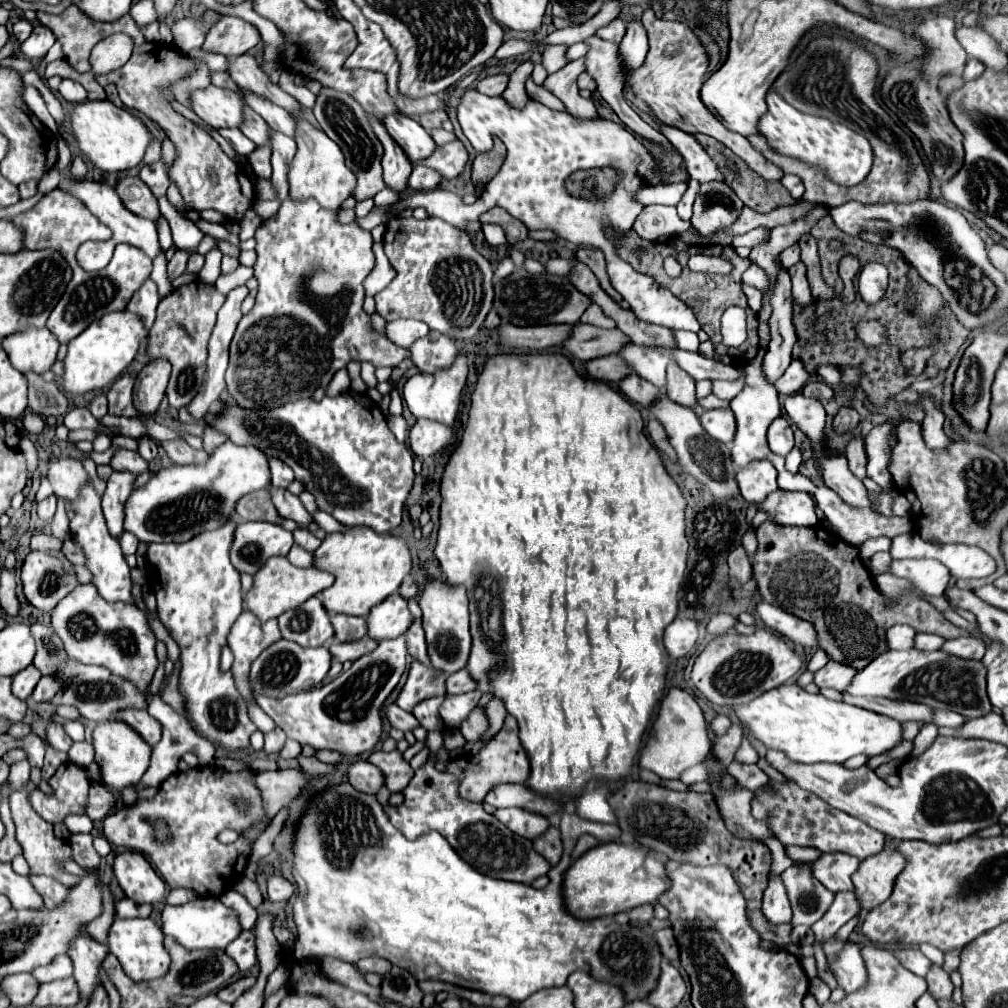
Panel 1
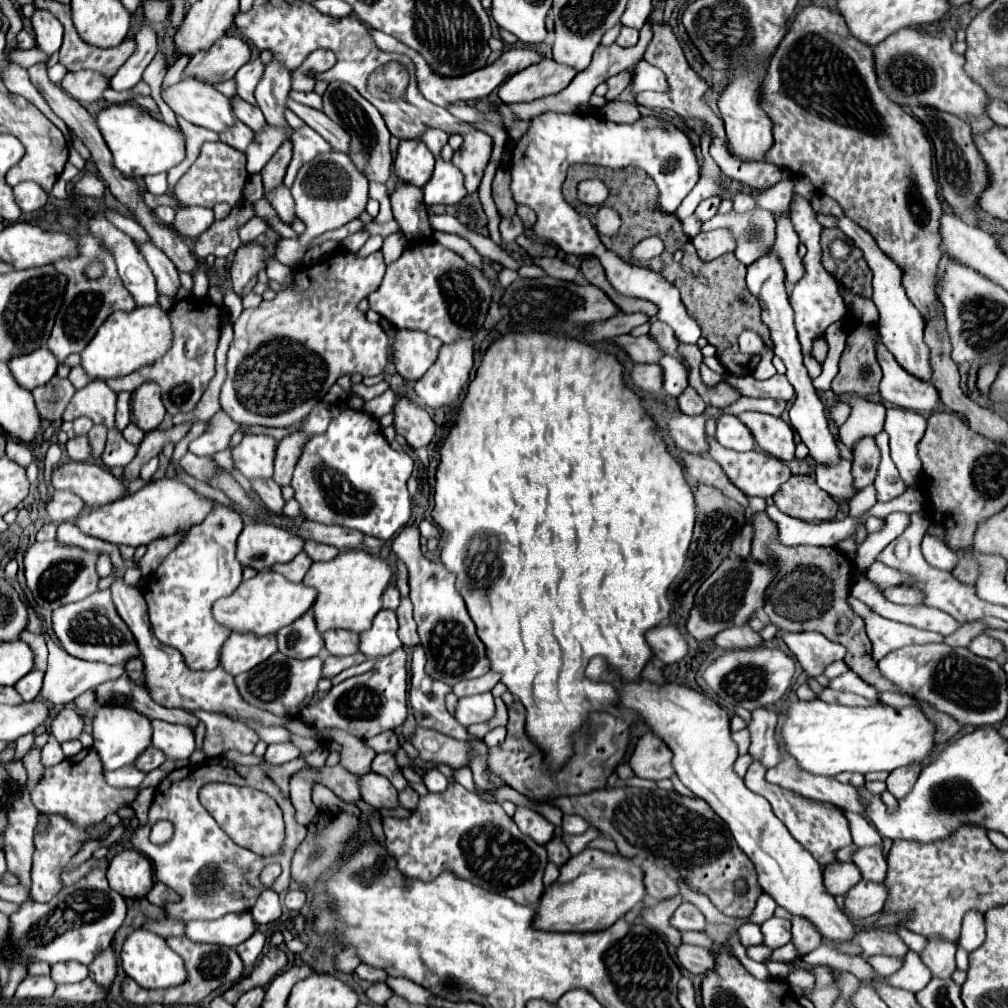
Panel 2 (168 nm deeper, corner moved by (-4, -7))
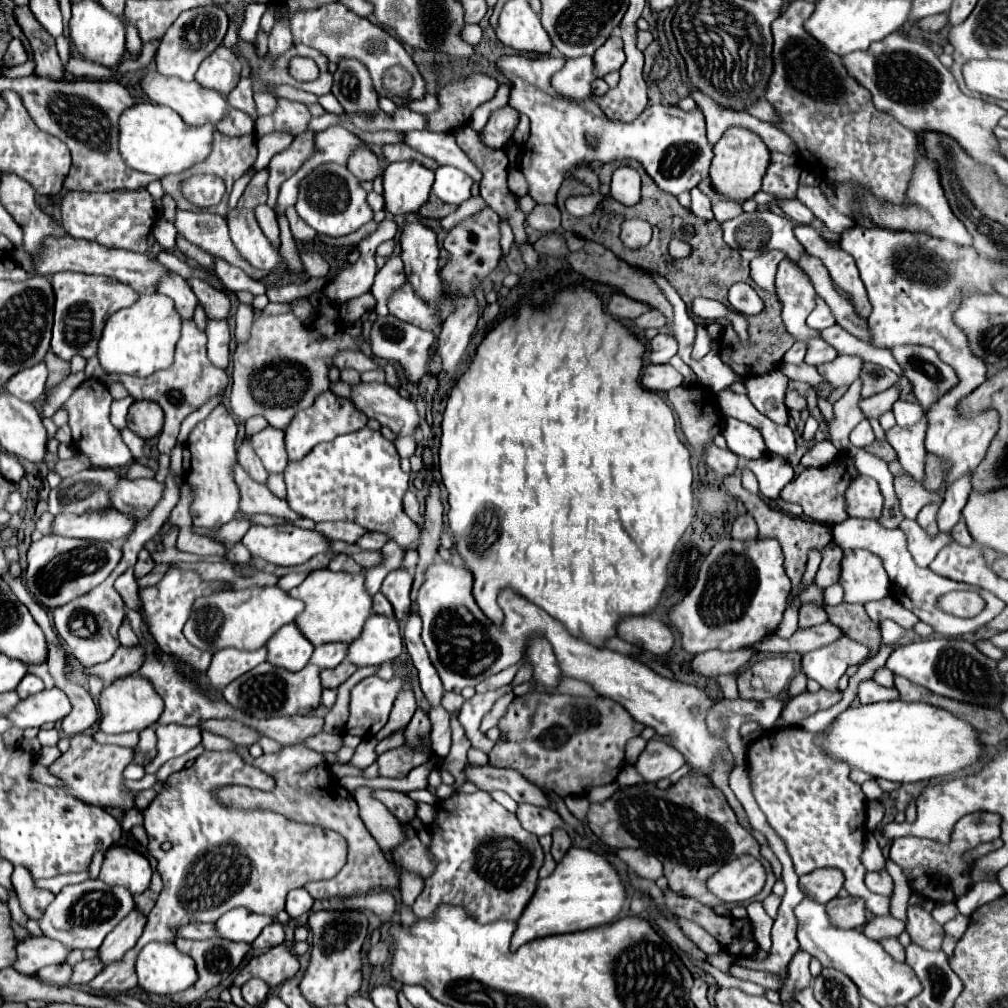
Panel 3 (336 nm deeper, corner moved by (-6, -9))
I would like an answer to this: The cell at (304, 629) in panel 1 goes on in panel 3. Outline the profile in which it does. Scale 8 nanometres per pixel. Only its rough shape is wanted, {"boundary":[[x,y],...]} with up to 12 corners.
{"boundary":[[295,623],[267,641],[267,661],[303,669],[313,645]]}

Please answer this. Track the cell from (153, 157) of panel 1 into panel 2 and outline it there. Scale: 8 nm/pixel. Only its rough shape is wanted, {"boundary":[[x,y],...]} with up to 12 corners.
{"boundary":[[165,173],[145,177],[147,191],[163,195],[167,191]]}

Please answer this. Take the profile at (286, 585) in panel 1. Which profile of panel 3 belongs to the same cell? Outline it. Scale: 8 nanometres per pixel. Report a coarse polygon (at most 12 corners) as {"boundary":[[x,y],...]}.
{"boundary":[[273,587],[199,597],[195,647],[261,649],[305,603]]}

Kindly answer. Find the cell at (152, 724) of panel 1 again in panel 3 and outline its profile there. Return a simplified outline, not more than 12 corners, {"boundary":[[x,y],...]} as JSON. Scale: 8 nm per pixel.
{"boundary":[[157,725],[157,773],[201,743],[199,727]]}

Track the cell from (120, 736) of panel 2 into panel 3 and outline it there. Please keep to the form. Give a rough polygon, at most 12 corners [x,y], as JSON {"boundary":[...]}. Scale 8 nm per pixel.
{"boundary":[[127,675],[99,695],[99,729],[143,731],[163,701],[147,679]]}

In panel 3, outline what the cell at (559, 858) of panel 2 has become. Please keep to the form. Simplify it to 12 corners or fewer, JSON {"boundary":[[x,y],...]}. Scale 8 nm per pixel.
{"boundary":[[559,829],[553,831],[551,855],[559,863],[567,849],[571,837]]}

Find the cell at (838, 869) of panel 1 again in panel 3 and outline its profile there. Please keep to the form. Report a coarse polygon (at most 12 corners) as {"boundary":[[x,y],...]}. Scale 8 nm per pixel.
{"boundary":[[817,869],[799,879],[805,895],[829,903],[843,889],[839,869]]}

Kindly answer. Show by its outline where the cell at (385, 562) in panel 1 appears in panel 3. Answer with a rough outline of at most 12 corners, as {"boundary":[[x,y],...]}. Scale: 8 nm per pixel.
{"boundary":[[311,571],[289,595],[315,647],[355,641],[373,613],[363,573]]}

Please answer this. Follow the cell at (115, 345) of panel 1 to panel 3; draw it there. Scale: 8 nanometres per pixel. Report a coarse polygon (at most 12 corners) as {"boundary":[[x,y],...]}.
{"boundary":[[141,295],[107,319],[97,359],[147,377],[173,363],[181,319]]}

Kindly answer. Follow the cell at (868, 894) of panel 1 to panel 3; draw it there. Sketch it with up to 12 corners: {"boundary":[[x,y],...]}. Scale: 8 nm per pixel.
{"boundary":[[835,897],[827,903],[833,925],[857,929],[867,923],[865,901]]}

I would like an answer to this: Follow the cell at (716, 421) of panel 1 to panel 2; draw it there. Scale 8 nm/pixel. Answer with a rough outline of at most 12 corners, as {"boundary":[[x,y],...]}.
{"boundary":[[735,415],[717,421],[717,441],[735,451],[751,451],[751,431]]}

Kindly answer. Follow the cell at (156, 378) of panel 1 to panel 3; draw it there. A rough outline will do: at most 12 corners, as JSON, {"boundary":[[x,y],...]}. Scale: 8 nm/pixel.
{"boundary":[[141,399],[129,407],[129,429],[143,439],[163,427],[159,403]]}

